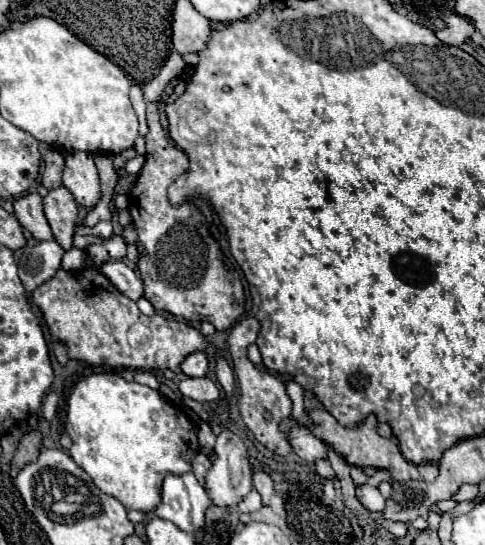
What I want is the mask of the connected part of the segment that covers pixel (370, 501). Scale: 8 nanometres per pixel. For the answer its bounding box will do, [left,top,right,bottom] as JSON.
[357,485,385,511]

